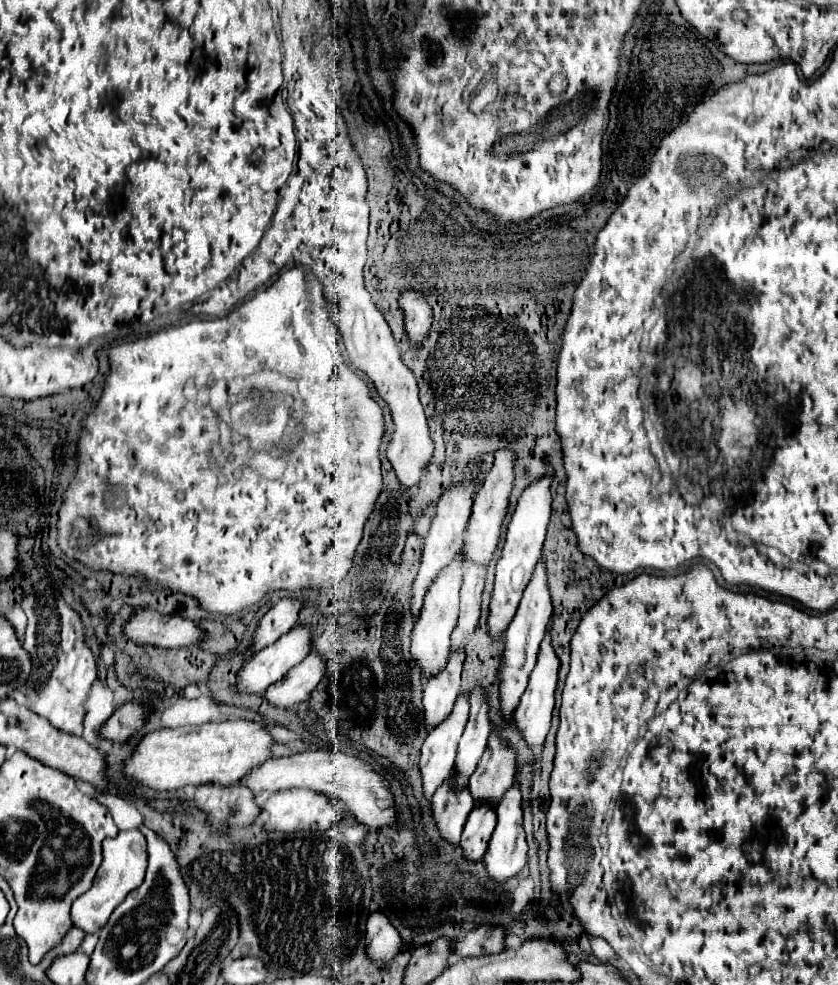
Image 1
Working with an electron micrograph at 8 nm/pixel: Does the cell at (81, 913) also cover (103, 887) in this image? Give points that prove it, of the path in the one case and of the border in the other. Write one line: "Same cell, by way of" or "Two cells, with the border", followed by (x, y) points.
Same cell, by way of (90, 897)

